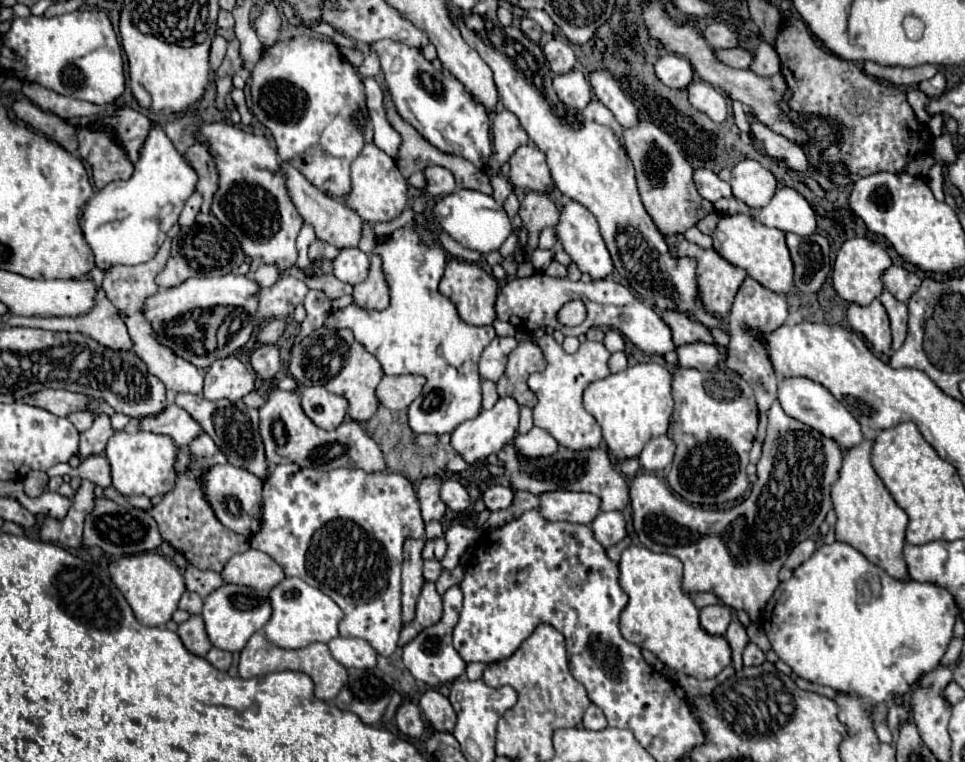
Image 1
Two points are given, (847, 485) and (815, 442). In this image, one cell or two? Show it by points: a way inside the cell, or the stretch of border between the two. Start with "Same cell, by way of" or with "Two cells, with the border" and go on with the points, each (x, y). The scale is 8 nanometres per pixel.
Two cells, with the border (832, 509), (833, 502), (831, 493), (833, 490), (833, 485), (840, 479), (840, 470), (842, 467), (843, 453)

